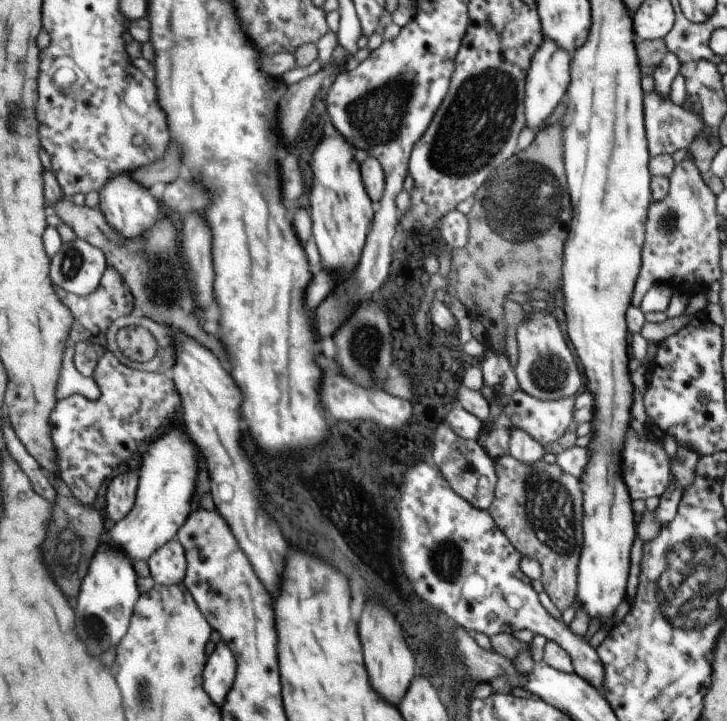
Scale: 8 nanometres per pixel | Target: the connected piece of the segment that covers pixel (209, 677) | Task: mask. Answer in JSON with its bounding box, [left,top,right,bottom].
[205,642,239,704]

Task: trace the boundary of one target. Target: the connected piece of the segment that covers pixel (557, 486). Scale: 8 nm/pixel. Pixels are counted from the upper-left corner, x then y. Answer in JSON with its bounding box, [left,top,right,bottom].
[487,456,583,612]

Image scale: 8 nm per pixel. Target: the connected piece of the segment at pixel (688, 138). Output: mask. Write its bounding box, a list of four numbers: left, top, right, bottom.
[645,90,705,158]

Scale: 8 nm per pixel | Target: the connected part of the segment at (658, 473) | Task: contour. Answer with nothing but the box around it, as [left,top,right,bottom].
[623,432,671,500]

